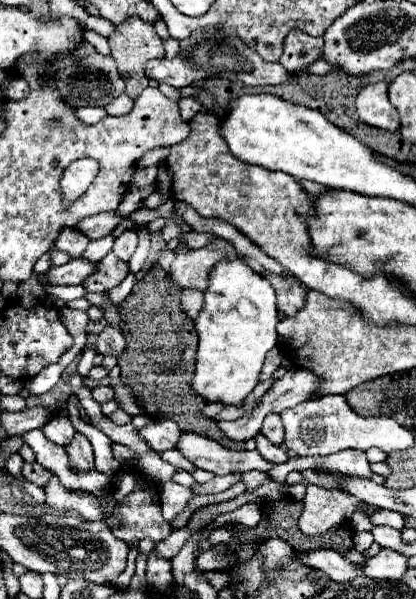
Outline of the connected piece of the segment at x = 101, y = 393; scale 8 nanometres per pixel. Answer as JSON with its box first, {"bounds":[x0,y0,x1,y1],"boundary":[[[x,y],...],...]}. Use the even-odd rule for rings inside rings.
{"bounds":[92,386,114,404],"boundary":[[[98,386],[98,388],[92,390],[92,396],[94,396],[94,400],[98,404],[104,404],[104,402],[108,402],[108,400],[114,398],[114,392],[112,392],[110,386]]]}

